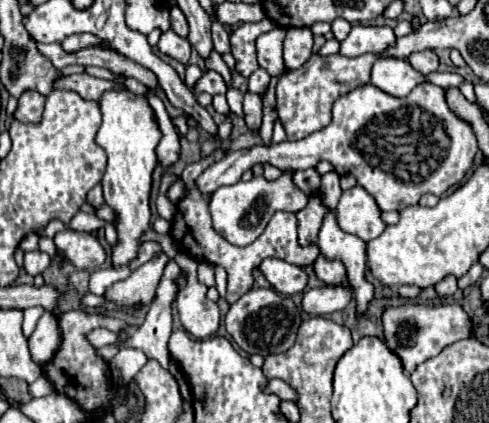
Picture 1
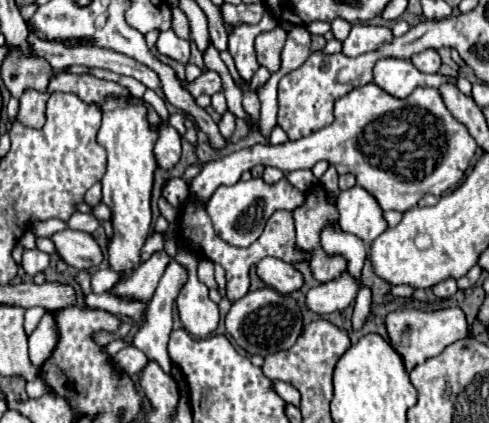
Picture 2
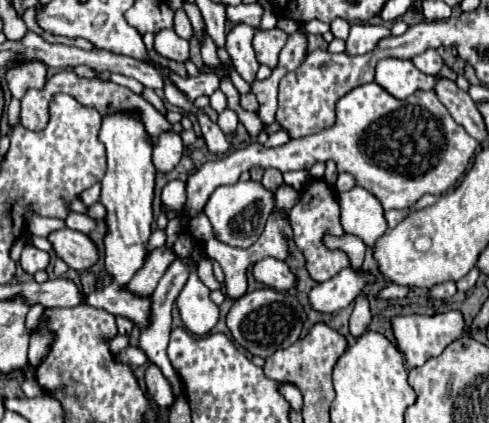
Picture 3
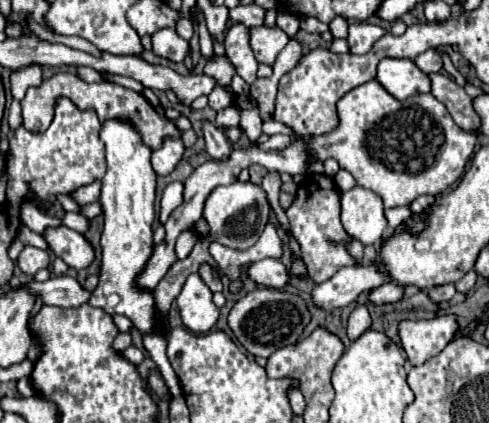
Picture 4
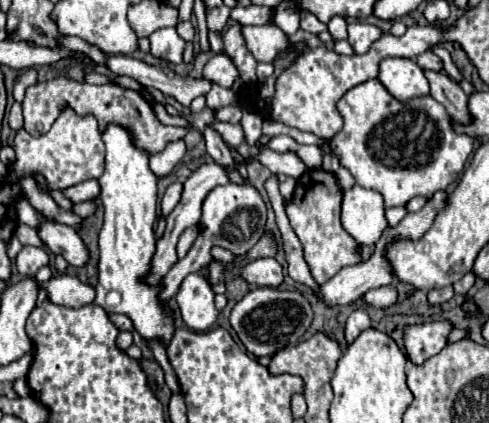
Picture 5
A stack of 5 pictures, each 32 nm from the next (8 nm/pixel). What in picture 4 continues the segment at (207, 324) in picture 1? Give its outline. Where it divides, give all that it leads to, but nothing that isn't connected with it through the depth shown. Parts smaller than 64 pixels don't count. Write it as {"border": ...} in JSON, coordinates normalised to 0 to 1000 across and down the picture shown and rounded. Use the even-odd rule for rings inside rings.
{"border":[[[389,648],[380,657],[360,714],[376,771],[401,790],[434,780],[446,757],[446,728],[434,714],[434,690],[409,648]]]}

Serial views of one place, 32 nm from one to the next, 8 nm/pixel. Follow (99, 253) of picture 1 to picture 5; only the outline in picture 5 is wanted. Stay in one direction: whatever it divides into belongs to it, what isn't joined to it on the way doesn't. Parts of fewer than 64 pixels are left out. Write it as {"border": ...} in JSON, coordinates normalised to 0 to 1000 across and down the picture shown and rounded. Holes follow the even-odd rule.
{"border":[[[94,520],[74,539],[74,548],[86,563],[86,572],[110,600],[127,600],[139,624],[151,624],[151,629],[172,629],[176,624],[180,596],[176,596],[172,577],[160,563],[151,539],[143,539],[135,530],[123,530],[123,525]]]}

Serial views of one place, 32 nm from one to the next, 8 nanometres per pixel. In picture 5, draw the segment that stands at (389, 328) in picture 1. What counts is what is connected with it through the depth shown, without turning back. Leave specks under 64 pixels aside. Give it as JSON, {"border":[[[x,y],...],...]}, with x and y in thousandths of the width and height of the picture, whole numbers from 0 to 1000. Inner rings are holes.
{"border":[[[875,761],[859,771],[834,771],[826,785],[826,809],[838,856],[863,861],[879,842],[896,837],[912,818],[916,785],[920,785],[916,761]]]}

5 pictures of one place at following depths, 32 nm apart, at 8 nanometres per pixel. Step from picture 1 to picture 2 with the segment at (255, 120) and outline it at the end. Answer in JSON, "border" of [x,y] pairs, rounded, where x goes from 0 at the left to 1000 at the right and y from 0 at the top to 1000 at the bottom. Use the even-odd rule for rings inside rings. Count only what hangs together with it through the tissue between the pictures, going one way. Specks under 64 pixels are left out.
{"border":[[[503,217],[499,236],[495,236],[495,251],[511,270],[515,284],[528,284],[528,274],[532,274],[532,236],[528,236],[524,217]]]}

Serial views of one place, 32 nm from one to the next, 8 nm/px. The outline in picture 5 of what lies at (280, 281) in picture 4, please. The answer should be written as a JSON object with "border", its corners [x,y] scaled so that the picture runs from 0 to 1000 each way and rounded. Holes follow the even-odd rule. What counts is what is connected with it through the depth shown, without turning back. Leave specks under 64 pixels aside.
{"border":[[[528,610],[487,638],[491,657],[524,676],[573,676],[577,629],[560,610]]]}

